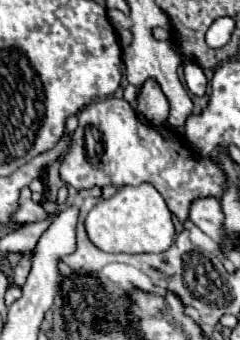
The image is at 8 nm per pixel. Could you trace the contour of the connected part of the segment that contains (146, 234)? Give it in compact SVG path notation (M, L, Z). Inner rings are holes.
M143 182L139 186L121 186L111 198L101 198L85 220L89 240L105 252L165 252L175 238L171 212L155 186Z

